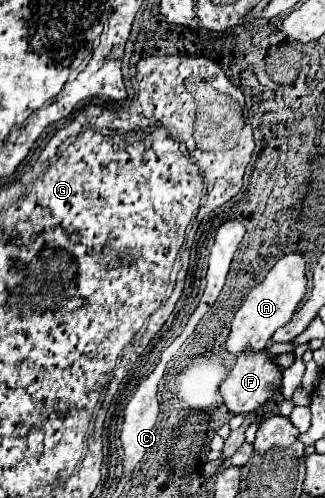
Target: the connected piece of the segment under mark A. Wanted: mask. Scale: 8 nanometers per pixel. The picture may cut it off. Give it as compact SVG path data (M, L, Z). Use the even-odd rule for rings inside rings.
M288 253L276 261L276 265L268 271L264 281L260 281L242 301L242 307L236 311L230 325L226 351L240 353L246 347L252 347L254 351L268 347L268 341L274 335L274 331L282 327L286 321L290 321L304 295L306 295L306 259L302 253Z

